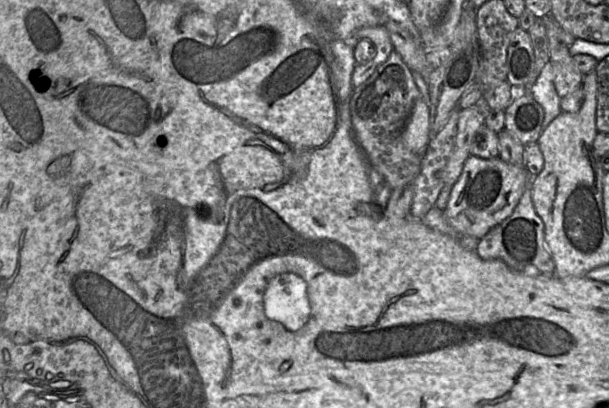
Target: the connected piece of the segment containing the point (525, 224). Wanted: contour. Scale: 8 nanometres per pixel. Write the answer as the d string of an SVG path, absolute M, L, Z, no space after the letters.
M529 174L528 185L510 216L493 227L478 243L475 250L483 260L502 260L512 270L531 276L555 276L555 264L545 245L544 223L535 211Z

